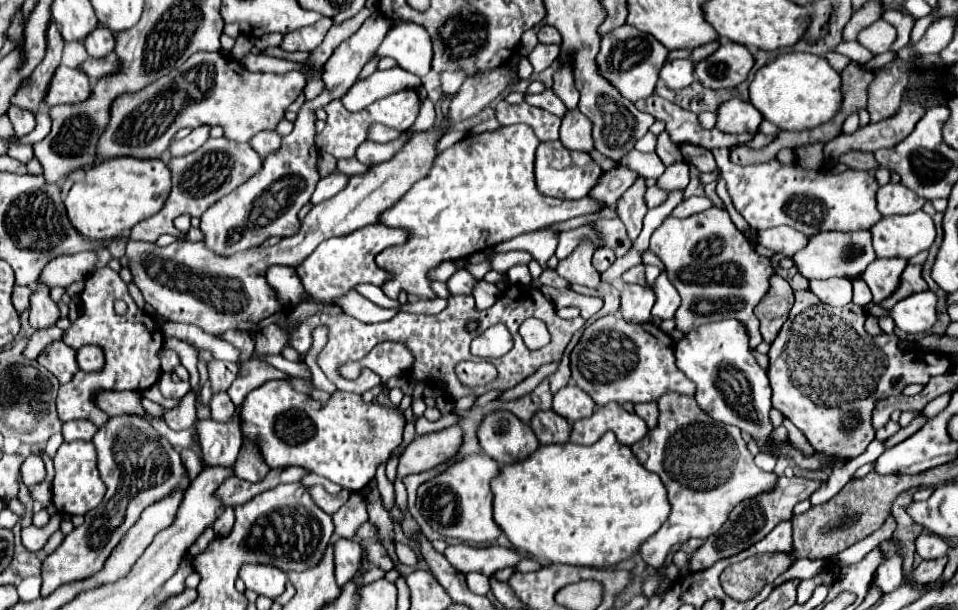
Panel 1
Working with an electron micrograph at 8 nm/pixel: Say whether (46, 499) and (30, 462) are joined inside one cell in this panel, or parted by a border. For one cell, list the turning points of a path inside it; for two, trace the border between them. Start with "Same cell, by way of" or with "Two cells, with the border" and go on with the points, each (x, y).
Two cells, with the border (28, 487), (32, 487), (33, 485), (39, 484), (46, 477), (43, 452)

